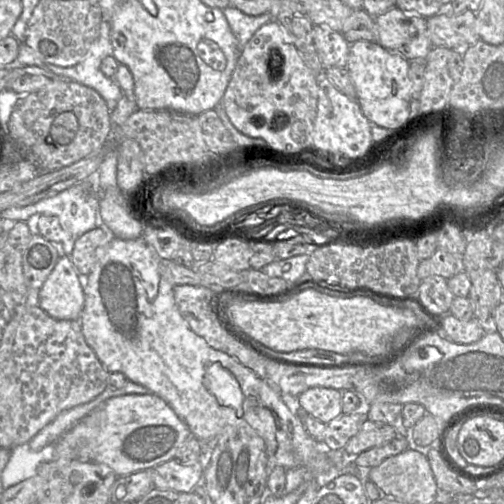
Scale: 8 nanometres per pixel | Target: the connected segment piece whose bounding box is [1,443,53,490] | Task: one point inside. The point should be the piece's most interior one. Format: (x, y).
(23, 464)

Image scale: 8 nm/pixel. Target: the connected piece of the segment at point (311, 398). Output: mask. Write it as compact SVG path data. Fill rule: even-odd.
M313 387L299 396L306 413L324 424L342 415L342 392L333 388Z

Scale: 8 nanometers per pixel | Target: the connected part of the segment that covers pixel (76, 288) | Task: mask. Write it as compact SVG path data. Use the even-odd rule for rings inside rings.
M70 256L59 258L54 269L49 274L39 291L39 305L52 318L57 320L79 320L84 306L83 281L85 277L79 275Z

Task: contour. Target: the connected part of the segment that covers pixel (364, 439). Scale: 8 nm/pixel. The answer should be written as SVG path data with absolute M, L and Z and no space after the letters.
M366 420L355 436L345 445L349 454L358 455L373 447L382 446L398 437L396 430L389 424Z

